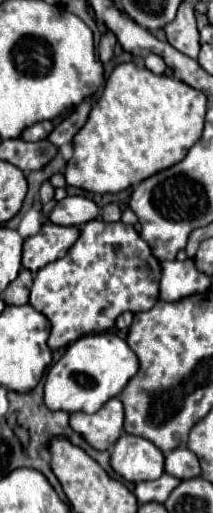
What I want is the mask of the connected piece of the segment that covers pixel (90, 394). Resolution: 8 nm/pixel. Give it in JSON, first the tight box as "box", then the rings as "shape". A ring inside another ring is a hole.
{"box":[44,332,138,414],"shape":[[[112,332],[82,336],[72,342],[64,356],[48,370],[44,384],[44,402],[50,410],[94,414],[110,398],[118,396],[128,380],[138,372],[138,358],[130,346]]]}

